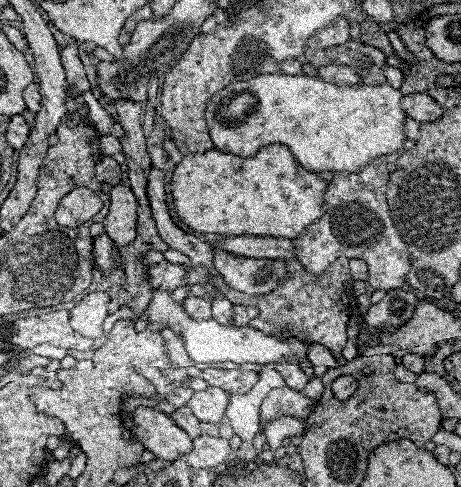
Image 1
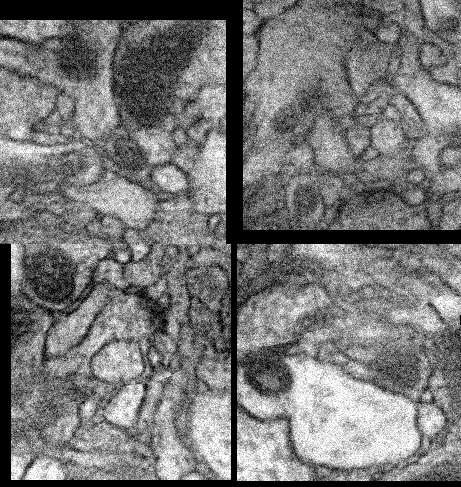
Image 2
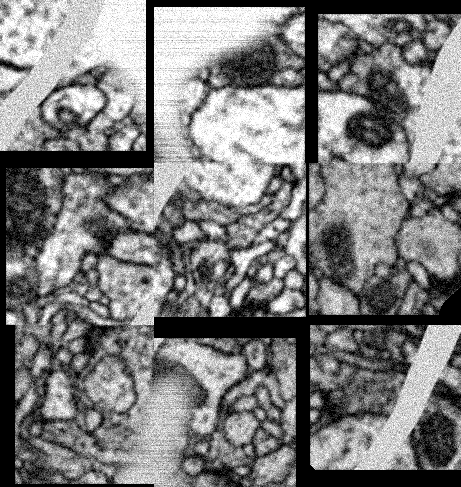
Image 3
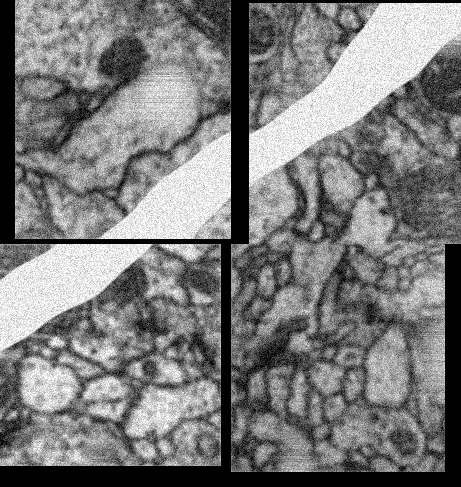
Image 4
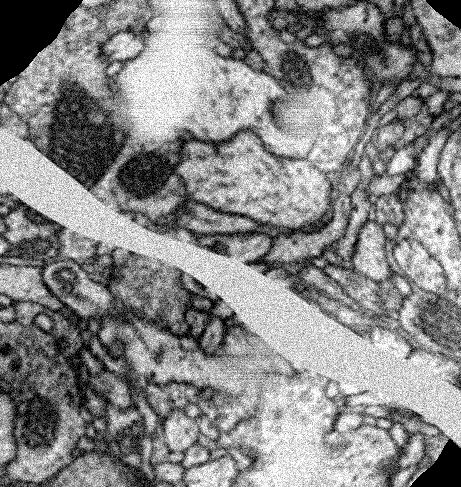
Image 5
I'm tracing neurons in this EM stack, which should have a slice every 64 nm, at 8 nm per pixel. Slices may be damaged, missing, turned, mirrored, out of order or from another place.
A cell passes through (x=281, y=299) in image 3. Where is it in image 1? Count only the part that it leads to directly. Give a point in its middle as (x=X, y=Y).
(x=17, y=130)

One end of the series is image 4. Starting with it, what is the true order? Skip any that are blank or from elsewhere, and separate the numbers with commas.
4, 1, 5, 2, 3

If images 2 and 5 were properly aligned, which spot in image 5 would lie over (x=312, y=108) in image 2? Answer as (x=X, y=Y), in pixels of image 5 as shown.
(x=242, y=467)

